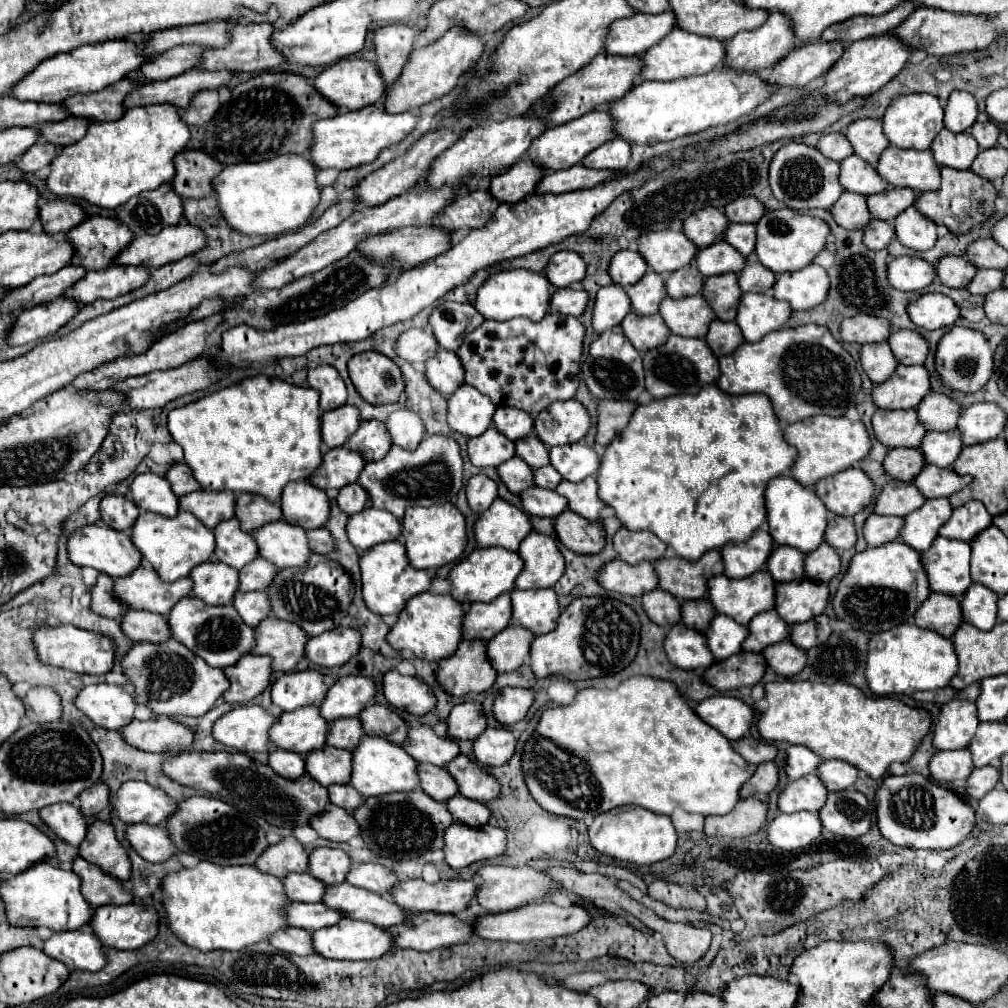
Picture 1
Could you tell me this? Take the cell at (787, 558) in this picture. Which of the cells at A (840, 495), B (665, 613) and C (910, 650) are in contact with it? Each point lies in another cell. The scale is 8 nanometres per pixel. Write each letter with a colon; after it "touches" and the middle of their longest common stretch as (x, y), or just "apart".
A: apart
B: apart
C: apart

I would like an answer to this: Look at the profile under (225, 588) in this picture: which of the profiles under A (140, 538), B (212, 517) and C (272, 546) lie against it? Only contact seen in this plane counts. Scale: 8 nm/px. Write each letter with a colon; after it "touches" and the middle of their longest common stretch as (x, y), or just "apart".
A: touches (199, 564)
B: apart
C: apart

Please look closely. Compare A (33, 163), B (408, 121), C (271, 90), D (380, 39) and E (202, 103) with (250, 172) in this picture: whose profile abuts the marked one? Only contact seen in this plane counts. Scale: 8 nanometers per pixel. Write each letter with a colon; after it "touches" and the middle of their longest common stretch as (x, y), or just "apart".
A: apart
B: touches (312, 163)
C: touches (267, 159)
D: apart
E: apart

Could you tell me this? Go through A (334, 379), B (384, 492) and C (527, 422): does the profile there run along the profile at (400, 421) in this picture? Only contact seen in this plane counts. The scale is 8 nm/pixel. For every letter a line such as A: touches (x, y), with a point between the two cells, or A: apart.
A: apart
B: touches (407, 449)
C: apart

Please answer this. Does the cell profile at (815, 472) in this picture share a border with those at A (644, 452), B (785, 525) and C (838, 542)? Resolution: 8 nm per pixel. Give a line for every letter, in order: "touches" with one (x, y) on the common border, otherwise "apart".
A: touches (793, 446)
B: touches (800, 482)
C: apart

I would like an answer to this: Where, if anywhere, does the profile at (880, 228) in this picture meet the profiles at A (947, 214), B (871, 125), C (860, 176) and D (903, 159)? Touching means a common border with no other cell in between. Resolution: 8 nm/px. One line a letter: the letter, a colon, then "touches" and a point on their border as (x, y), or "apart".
A: apart
B: apart
C: apart
D: apart

